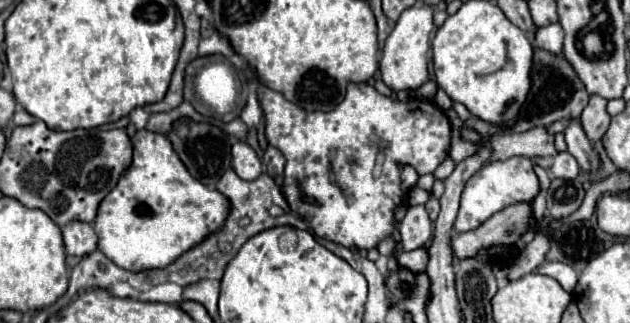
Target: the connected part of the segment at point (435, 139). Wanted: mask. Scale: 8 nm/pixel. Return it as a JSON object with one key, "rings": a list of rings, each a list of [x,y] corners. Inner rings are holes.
{"rings":[[[251,68],[251,72],[253,72],[253,80],[257,82],[257,98],[259,98],[259,104],[261,104],[261,108],[263,108],[263,114],[265,114],[265,136],[267,136],[269,144],[275,146],[275,148],[279,148],[279,150],[283,152],[285,160],[287,160],[287,164],[285,164],[285,184],[283,184],[283,192],[285,192],[285,198],[287,198],[291,210],[293,210],[295,214],[299,214],[299,216],[311,226],[311,230],[313,230],[319,238],[337,242],[337,244],[347,246],[347,248],[355,244],[357,248],[371,250],[371,248],[377,248],[377,244],[379,244],[383,238],[393,236],[393,232],[395,232],[395,208],[397,208],[397,206],[401,204],[401,200],[403,200],[403,192],[401,192],[401,168],[399,168],[399,166],[401,166],[401,164],[409,164],[409,166],[417,168],[417,174],[429,174],[429,172],[435,172],[435,168],[449,156],[449,146],[451,146],[451,124],[449,124],[445,112],[443,112],[441,108],[437,108],[431,100],[417,100],[417,98],[411,98],[411,100],[407,100],[407,102],[393,100],[393,98],[389,98],[389,96],[379,94],[379,92],[377,92],[371,84],[367,84],[367,82],[363,82],[363,84],[355,84],[355,82],[347,84],[345,100],[343,100],[335,110],[331,110],[331,112],[307,112],[307,110],[303,110],[303,108],[299,108],[299,106],[287,102],[285,96],[283,96],[281,92],[275,92],[275,90],[271,90],[269,86],[265,86],[265,84],[257,78],[257,74],[255,74],[253,68]],[[377,148],[385,148],[385,150],[387,150],[387,158],[385,158],[385,164],[383,164],[383,174],[375,180],[373,174],[371,174],[371,170],[373,170],[373,162],[375,162],[375,152],[377,152]],[[305,198],[313,198],[315,202],[309,204],[309,202],[305,202]]]}

